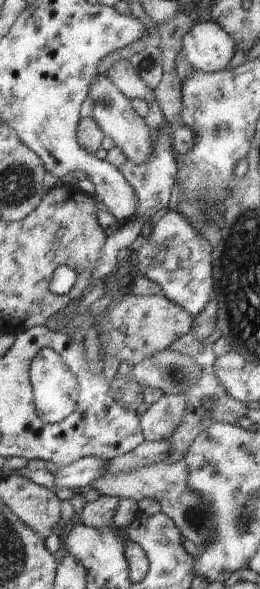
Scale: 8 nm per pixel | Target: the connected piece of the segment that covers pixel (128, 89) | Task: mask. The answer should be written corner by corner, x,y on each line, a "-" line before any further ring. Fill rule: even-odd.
130,59
114,63
109,69
108,77
130,100
139,98
148,103
156,100
155,91
144,84

